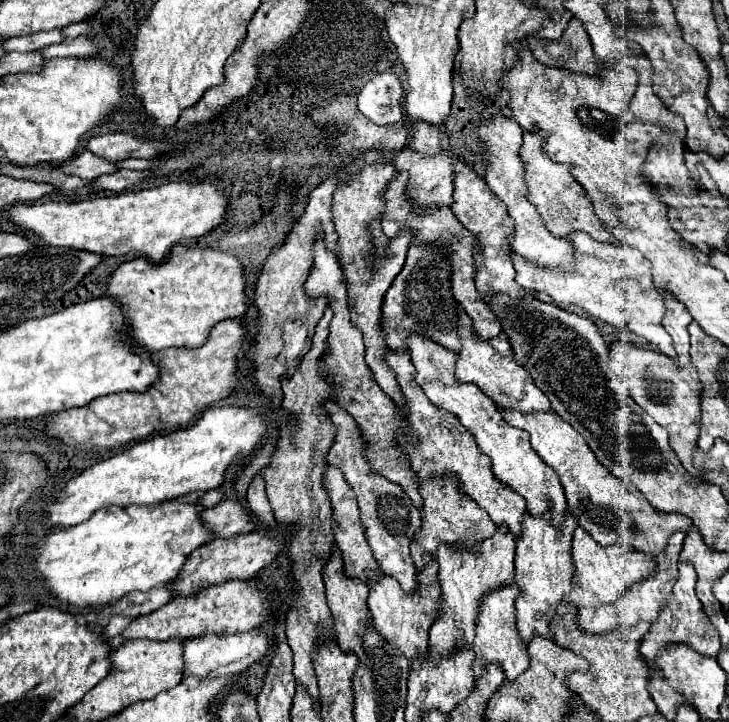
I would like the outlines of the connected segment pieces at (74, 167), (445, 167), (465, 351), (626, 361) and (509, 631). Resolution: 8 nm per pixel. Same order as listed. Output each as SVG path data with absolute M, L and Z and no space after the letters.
M84 150L78 152L74 158L66 160L64 164L60 164L58 170L70 176L78 176L82 180L96 180L102 174L112 174L116 170L116 164L94 156L92 152L88 154L88 150Z
M400 150L394 156L396 172L408 172L408 194L420 206L450 206L454 180L454 154L442 150L434 156L420 156L414 150Z
M458 308L456 332L460 334L460 344L462 344L462 350L458 352L458 360L456 360L456 372L454 372L458 380L478 384L488 396L494 398L498 406L504 406L504 408L514 408L526 414L534 410L550 410L550 402L544 396L544 392L538 386L534 386L528 372L520 364L516 364L512 346L504 332L490 340L482 340L474 332L472 320L466 316L462 308Z
M658 290L658 292L664 298L664 306L668 306L668 314L664 316L664 328L674 338L678 362L674 362L668 356L660 356L660 360L666 360L666 362L658 362L658 358L652 360L652 358L648 358L648 352L638 350L638 346L634 346L632 342L626 342L626 340L610 344L610 362L612 362L612 368L622 366L628 370L630 392L632 392L634 402L640 404L660 426L664 426L668 430L670 446L676 452L676 456L680 458L682 466L692 476L700 476L702 472L692 466L692 448L696 448L696 440L698 440L698 432L700 432L700 392L702 392L696 368L692 366L690 354L688 354L690 340L688 340L686 326L692 322L692 316L688 314L684 304L680 304L680 302L676 302L676 298L672 298L672 294L664 294L664 290Z
M500 586L498 590L490 590L484 594L484 602L480 602L480 616L476 618L476 638L474 638L474 676L480 678L490 662L498 662L506 674L508 680L516 680L518 674L522 674L528 668L530 656L524 648L524 642L520 640L520 634L516 630L516 610L514 600L518 596L518 586Z

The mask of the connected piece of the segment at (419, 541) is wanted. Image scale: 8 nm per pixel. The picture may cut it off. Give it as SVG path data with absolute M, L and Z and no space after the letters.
M444 474L444 478L430 478L418 480L418 492L422 496L422 526L416 530L412 538L410 552L414 556L416 568L424 566L422 554L430 552L436 554L440 544L456 544L456 546L476 546L480 540L490 538L496 530L496 524L488 518L486 510L480 510L472 498L468 498L460 490L460 480Z

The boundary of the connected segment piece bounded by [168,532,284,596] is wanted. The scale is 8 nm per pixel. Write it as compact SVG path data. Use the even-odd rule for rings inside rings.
M258 532L236 536L236 538L214 538L212 542L196 548L188 562L184 562L180 574L176 576L176 582L168 584L168 590L172 590L174 596L196 596L202 588L216 586L230 580L250 580L258 570L262 570L266 564L270 564L278 552L284 550L282 538L268 538L260 536Z

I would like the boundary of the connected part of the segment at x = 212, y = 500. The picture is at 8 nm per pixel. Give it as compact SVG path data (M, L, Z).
M210 490L210 492L206 492L206 494L202 494L202 496L198 498L198 504L200 504L202 508L212 508L212 506L216 506L222 498L224 498L224 494L222 494L220 490Z

